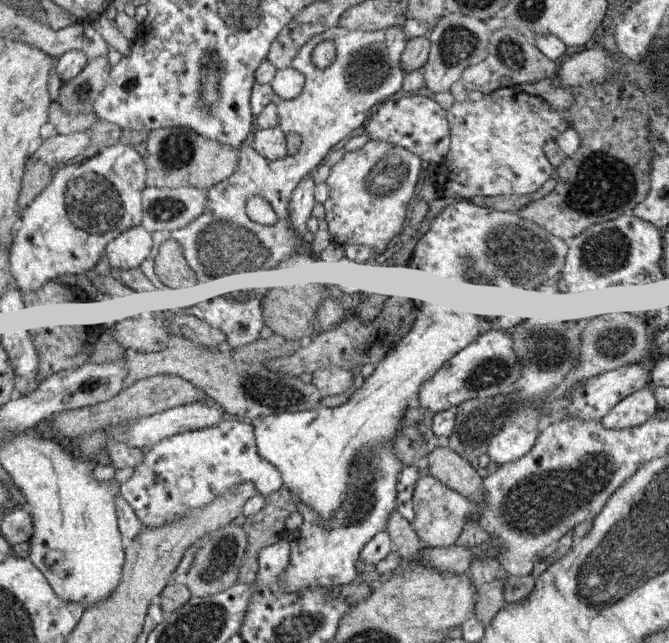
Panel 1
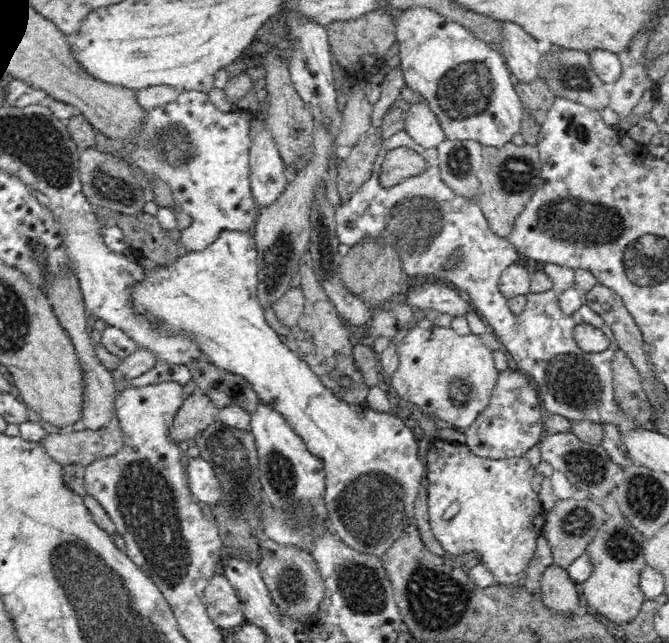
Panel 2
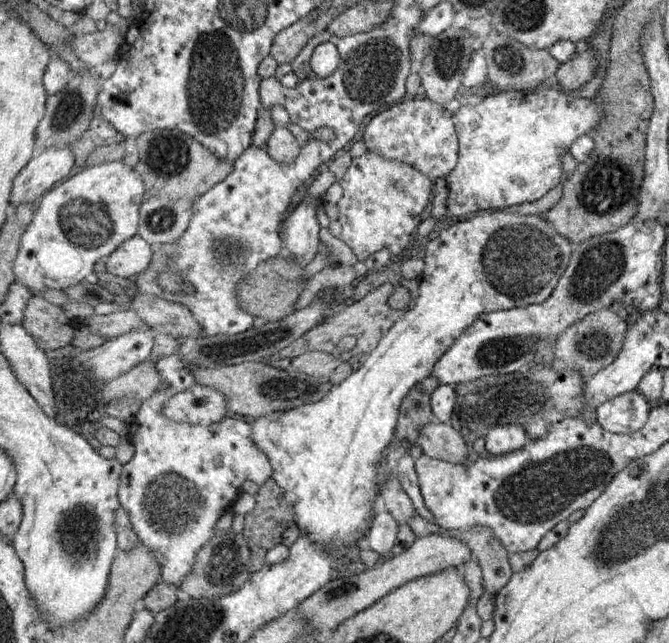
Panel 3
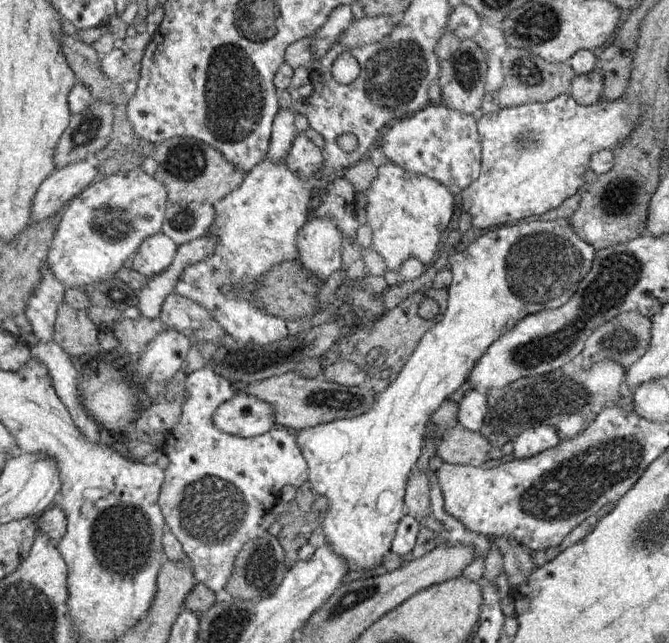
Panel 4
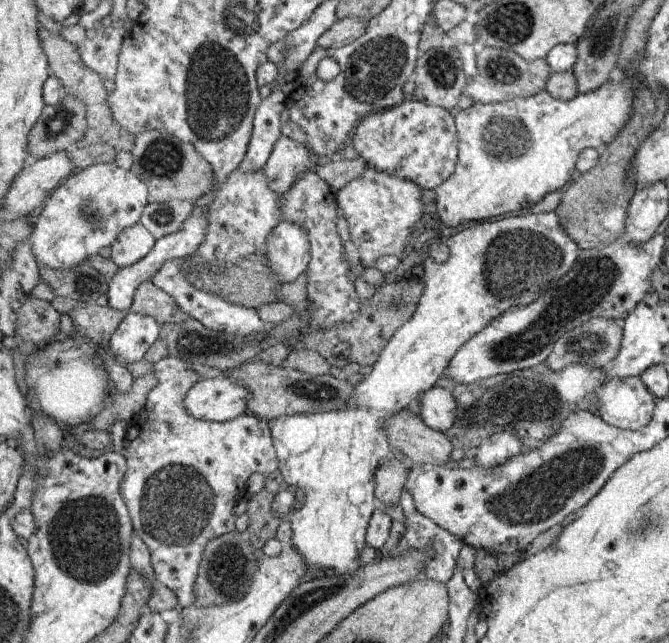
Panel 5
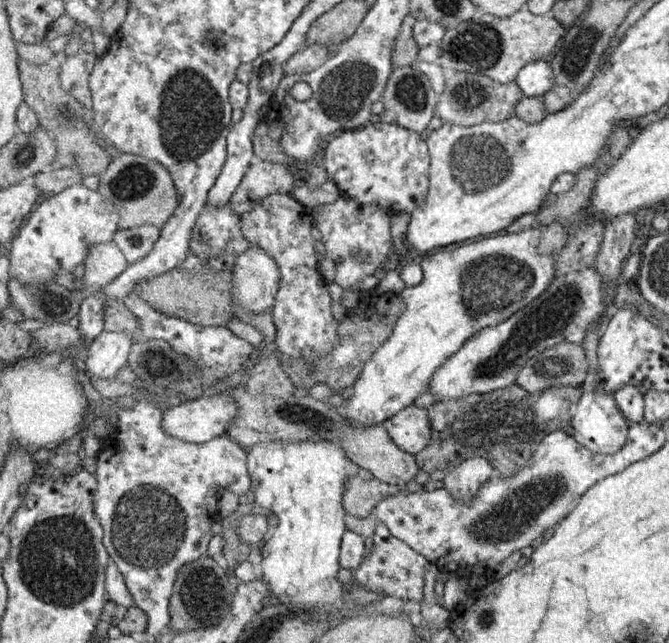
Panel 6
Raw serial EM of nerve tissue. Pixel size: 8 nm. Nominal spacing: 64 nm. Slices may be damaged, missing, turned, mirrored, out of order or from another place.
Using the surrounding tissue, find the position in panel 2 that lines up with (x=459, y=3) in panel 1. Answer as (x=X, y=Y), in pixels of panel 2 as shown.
(x=629, y=477)

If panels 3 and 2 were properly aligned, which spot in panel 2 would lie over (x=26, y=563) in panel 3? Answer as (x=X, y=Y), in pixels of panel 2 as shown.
(x=120, y=2)

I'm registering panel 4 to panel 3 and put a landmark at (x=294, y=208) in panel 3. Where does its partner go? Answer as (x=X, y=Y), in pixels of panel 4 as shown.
(x=314, y=213)

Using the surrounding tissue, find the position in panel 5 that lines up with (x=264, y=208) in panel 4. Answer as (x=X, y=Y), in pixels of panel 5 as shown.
(x=242, y=205)

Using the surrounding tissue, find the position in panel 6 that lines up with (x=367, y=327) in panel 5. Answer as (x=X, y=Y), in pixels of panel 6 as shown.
(x=339, y=349)

